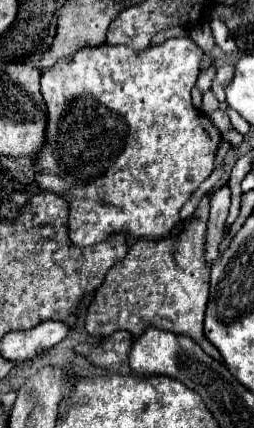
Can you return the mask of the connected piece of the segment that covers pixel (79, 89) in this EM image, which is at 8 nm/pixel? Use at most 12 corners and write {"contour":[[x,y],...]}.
{"contour":[[83,48],[41,76],[35,182],[69,238],[161,238],[215,168],[203,50]]}

